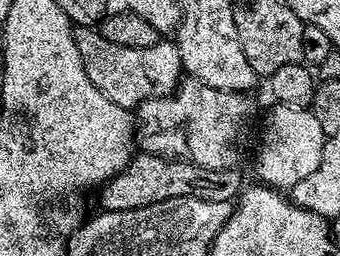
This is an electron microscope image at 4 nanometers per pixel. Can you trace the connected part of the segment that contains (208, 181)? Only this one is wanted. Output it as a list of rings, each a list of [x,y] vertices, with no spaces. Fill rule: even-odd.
[[[138,152],[129,160],[129,166],[124,171],[100,186],[100,208],[104,211],[127,211],[149,207],[151,203],[163,203],[163,199],[188,197],[190,194],[204,201],[232,202],[243,189],[239,174],[237,169],[208,169],[184,159]]]

